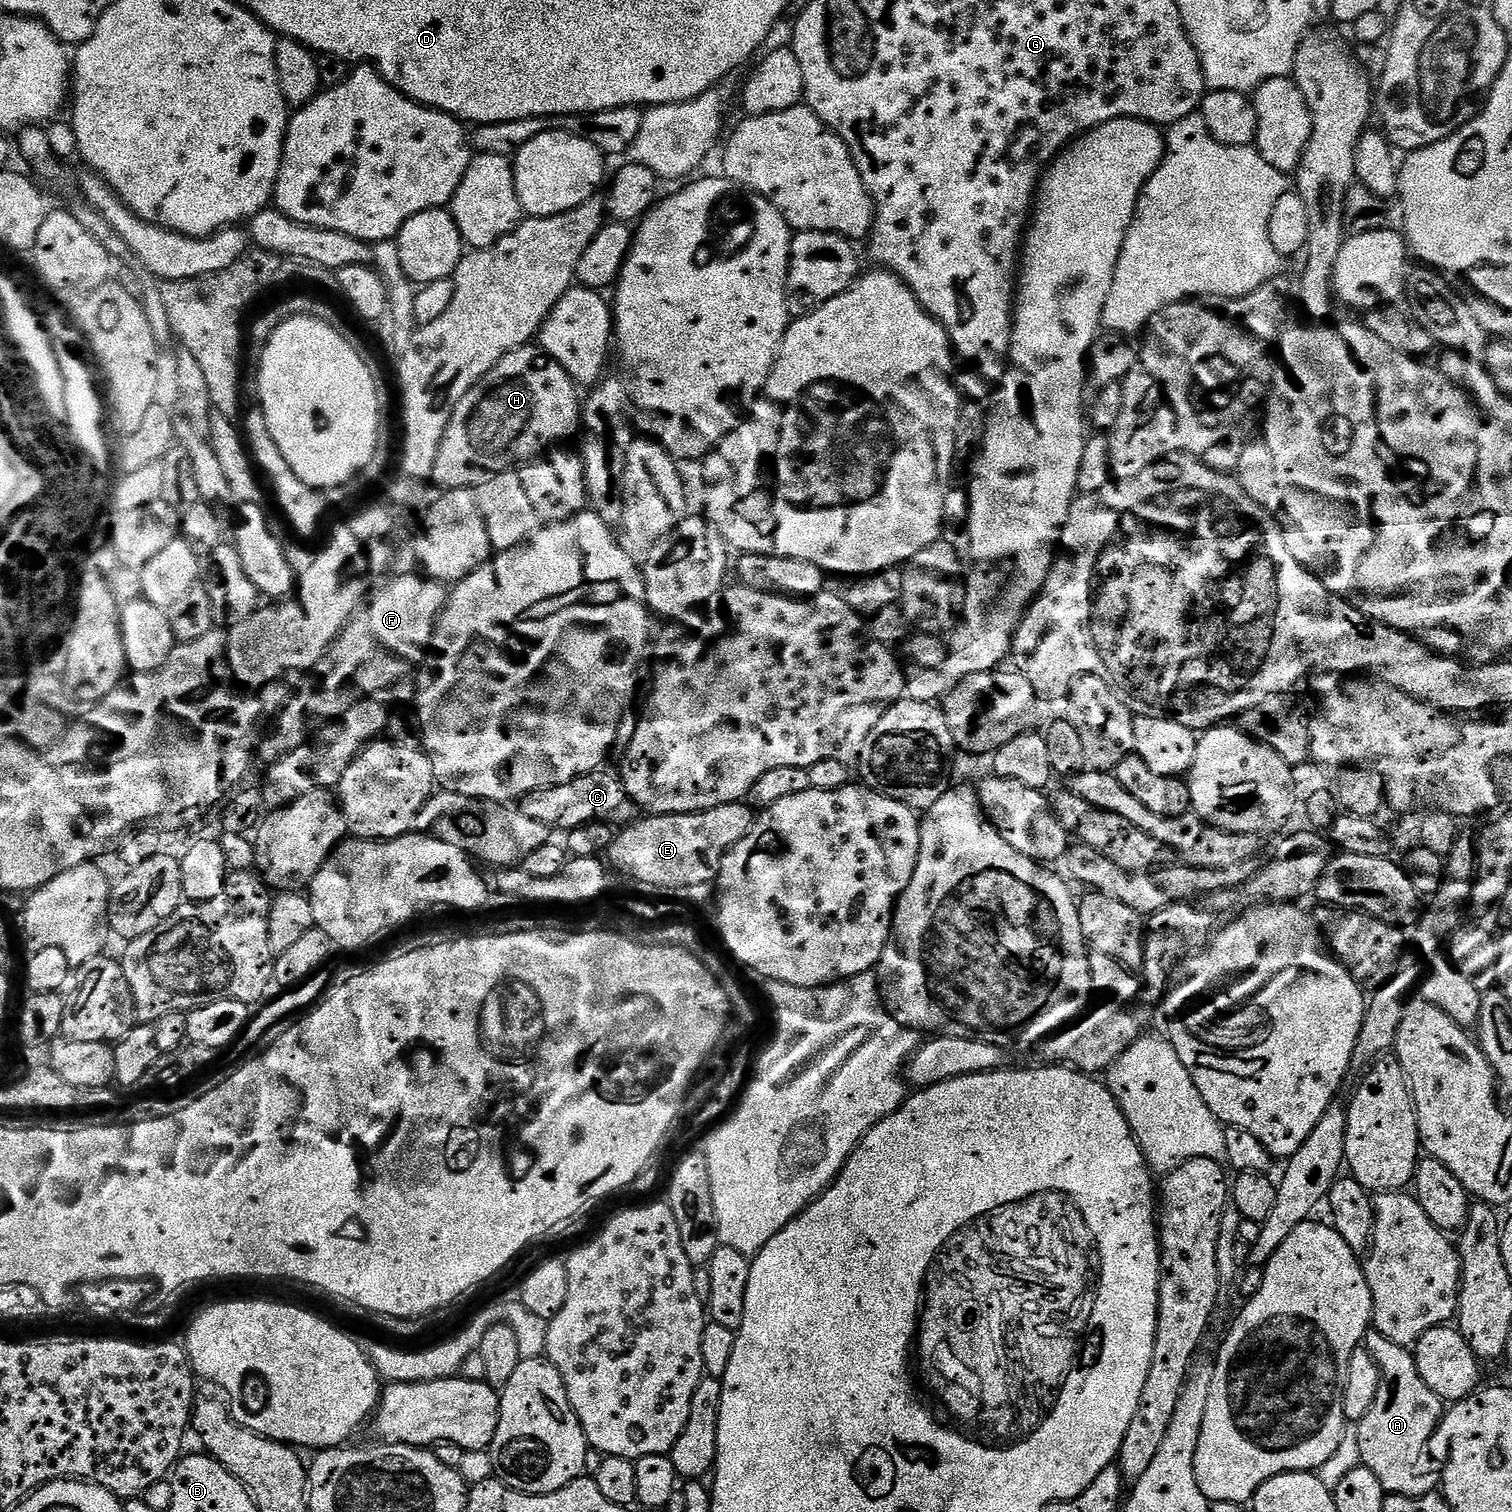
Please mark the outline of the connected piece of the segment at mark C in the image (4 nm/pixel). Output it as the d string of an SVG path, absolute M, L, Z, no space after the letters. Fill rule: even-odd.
M597 770L590 774L582 774L570 782L562 782L558 786L546 786L542 790L534 790L518 801L518 810L526 814L526 818L535 818L548 828L563 830L565 833L578 826L586 826L590 822L606 822L613 826L627 826L637 819L636 803L626 794L624 783L615 771Z

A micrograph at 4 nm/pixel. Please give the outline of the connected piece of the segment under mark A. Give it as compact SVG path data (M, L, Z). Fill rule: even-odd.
M1369 1331L1364 1337L1363 1347L1374 1358L1374 1362L1380 1367L1380 1385L1378 1394L1374 1398L1374 1406L1366 1410L1366 1414L1355 1425L1358 1430L1358 1450L1360 1451L1360 1463L1370 1470L1370 1474L1378 1477L1382 1482L1385 1493L1393 1496L1427 1496L1437 1487L1438 1476L1432 1472L1419 1472L1420 1459L1428 1448L1428 1443L1433 1443L1436 1435L1436 1427L1446 1411L1445 1401L1440 1400L1432 1393L1430 1386L1422 1382L1422 1374L1418 1374L1415 1355L1408 1348L1398 1346L1398 1342L1390 1342L1378 1331Z

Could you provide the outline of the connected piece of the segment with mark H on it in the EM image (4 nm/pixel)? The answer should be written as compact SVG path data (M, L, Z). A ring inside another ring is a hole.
M525 346L506 353L498 362L498 366L487 372L473 386L470 394L466 394L466 398L458 402L440 443L431 483L441 484L441 489L444 490L465 488L477 483L481 474L495 474L535 461L541 454L556 446L551 444L556 444L559 440L568 440L575 432L577 435L581 431L582 396L576 391L577 385L566 374L566 370L562 370L562 366L554 362L554 358L545 356L539 347Z

